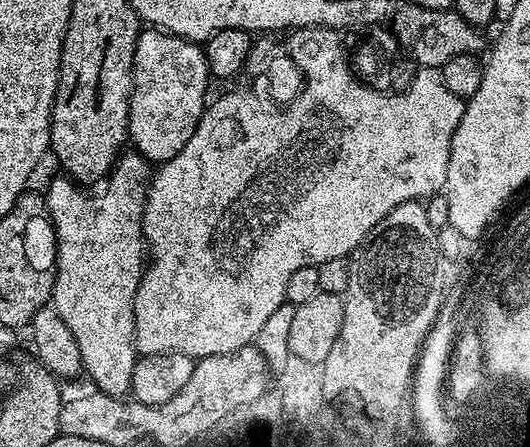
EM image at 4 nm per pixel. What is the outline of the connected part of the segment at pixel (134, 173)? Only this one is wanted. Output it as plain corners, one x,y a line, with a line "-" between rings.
131,149
120,154
100,195
90,195
87,192
90,190
67,177
58,177
45,190
51,223
55,227
55,288
51,291
54,309
61,313
61,321
69,325
69,333
73,333
77,347
81,349
86,378
91,378
100,392
118,397
126,396
131,390
137,358
135,298
149,259
149,248
143,237
143,214
152,174
149,160

